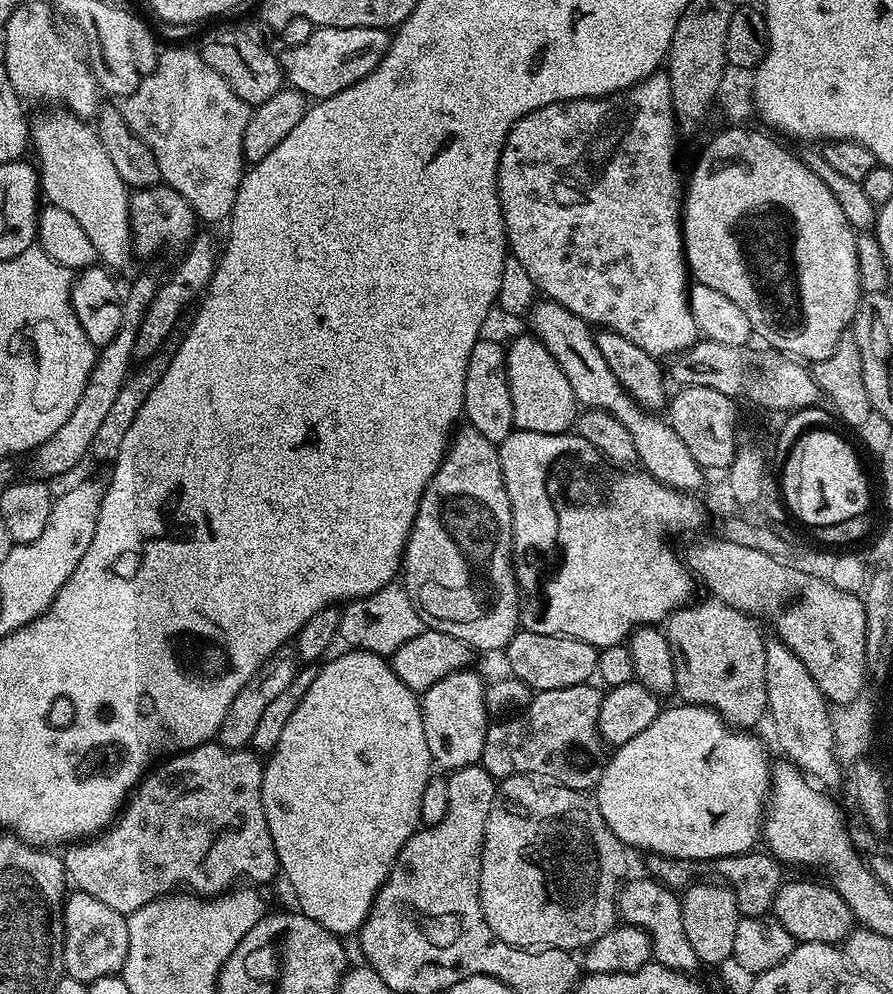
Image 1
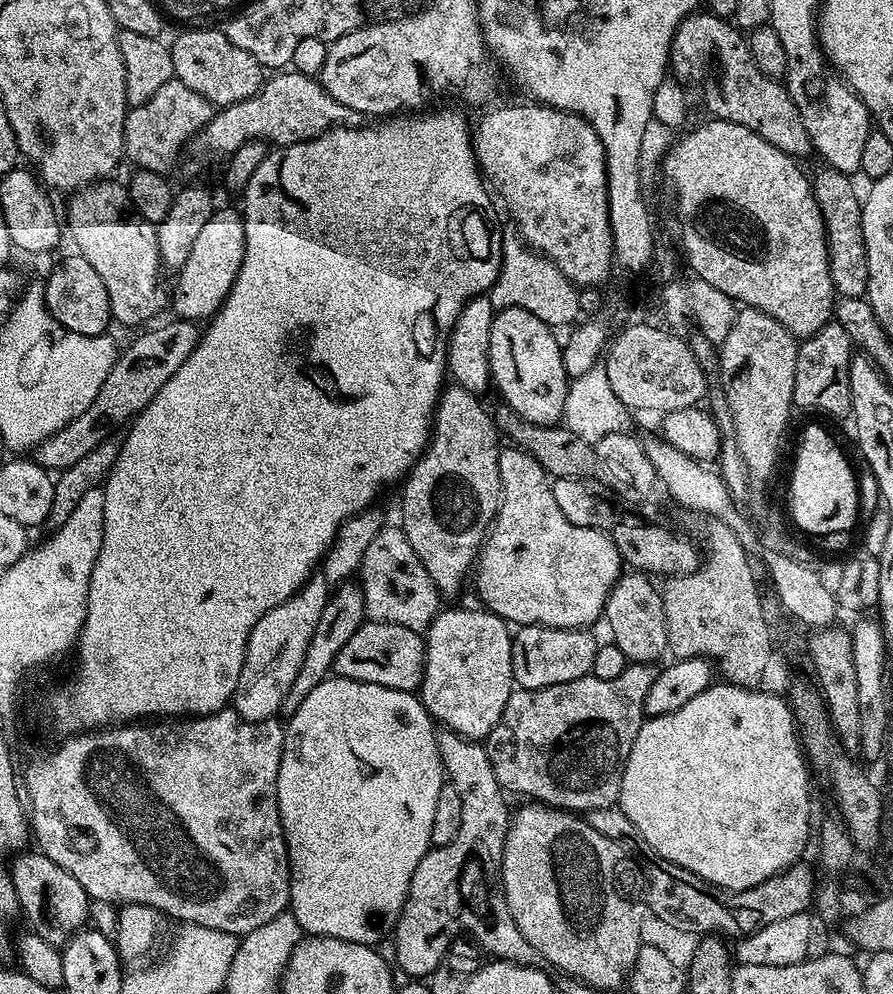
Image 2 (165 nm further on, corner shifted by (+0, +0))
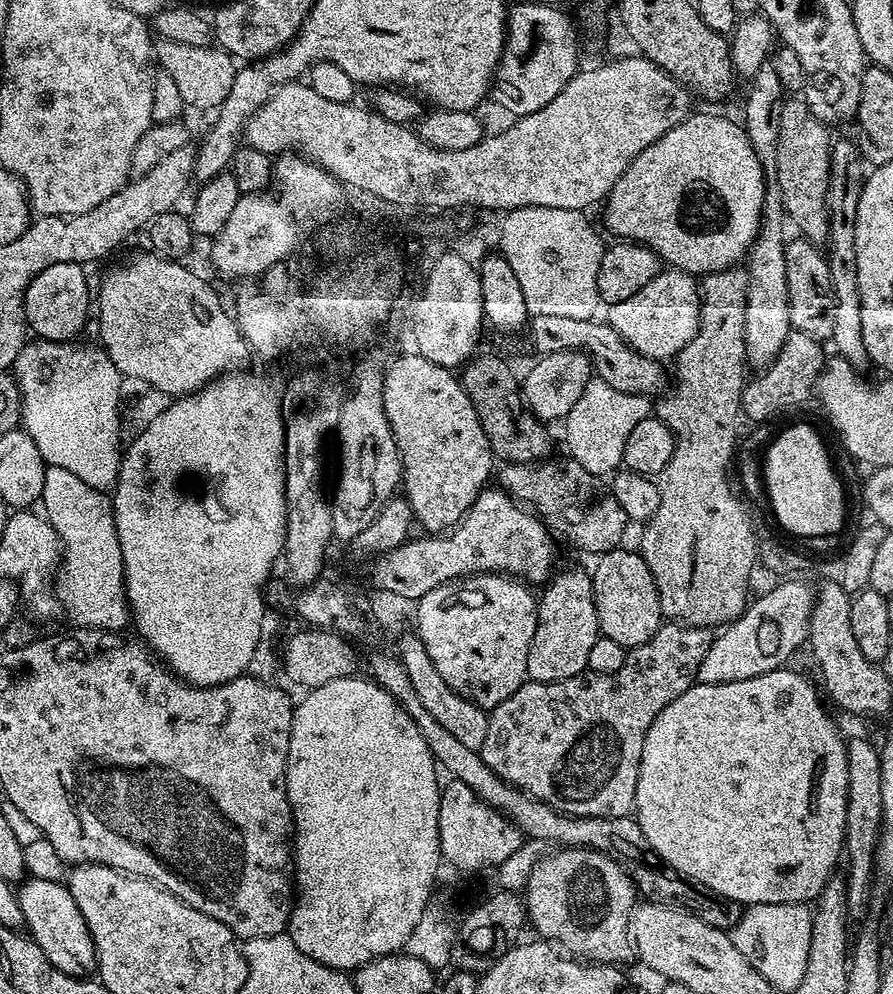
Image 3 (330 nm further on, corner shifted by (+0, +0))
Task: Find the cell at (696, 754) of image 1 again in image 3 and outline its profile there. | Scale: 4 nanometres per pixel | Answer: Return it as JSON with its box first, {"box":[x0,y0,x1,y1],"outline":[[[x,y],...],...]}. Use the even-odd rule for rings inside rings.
{"box":[634,666,848,906],"outline":[[[785,666],[785,667],[782,667],[782,668],[779,668],[779,669],[778,669],[778,670],[774,670],[774,671],[773,671],[773,672],[771,672],[771,673],[770,673],[770,674],[762,674],[762,675],[761,675],[761,676],[759,676],[759,677],[758,677],[758,678],[746,678],[746,679],[745,679],[745,680],[743,680],[743,681],[742,681],[742,682],[722,682],[722,683],[721,683],[721,684],[702,684],[702,683],[699,683],[699,682],[697,682],[697,683],[695,683],[695,684],[693,684],[693,685],[692,685],[692,687],[691,687],[691,688],[688,688],[688,689],[687,689],[687,690],[686,690],[686,694],[682,694],[682,695],[681,695],[681,696],[679,696],[679,697],[678,697],[678,698],[674,698],[674,702],[670,702],[670,706],[666,706],[666,710],[662,710],[662,714],[658,714],[658,715],[657,715],[657,716],[656,716],[656,717],[655,717],[655,718],[654,718],[654,722],[653,722],[653,723],[652,723],[652,725],[651,725],[651,726],[650,726],[650,730],[649,730],[649,731],[648,731],[648,733],[646,733],[646,735],[644,735],[644,745],[643,745],[643,746],[642,746],[642,762],[641,762],[641,763],[640,763],[640,769],[639,769],[639,770],[638,770],[638,786],[637,786],[637,787],[636,787],[636,807],[635,807],[635,809],[634,809],[634,819],[635,819],[635,820],[637,820],[637,822],[639,822],[639,823],[640,823],[640,829],[641,829],[641,830],[642,830],[642,834],[643,834],[643,835],[644,835],[644,840],[645,840],[645,842],[647,842],[647,843],[648,843],[648,846],[649,846],[649,848],[651,848],[651,849],[652,849],[652,851],[653,851],[653,852],[655,852],[655,853],[656,853],[656,855],[657,855],[657,856],[659,856],[659,857],[660,857],[660,859],[661,859],[661,860],[663,860],[663,861],[664,861],[664,863],[666,863],[666,864],[669,864],[669,866],[671,866],[671,868],[672,868],[672,869],[673,869],[673,870],[675,870],[675,872],[681,872],[681,873],[682,873],[682,874],[683,874],[683,876],[685,876],[685,877],[686,877],[686,878],[687,878],[687,880],[693,880],[693,881],[694,881],[694,882],[702,882],[702,883],[703,883],[703,884],[705,884],[705,886],[706,886],[706,887],[708,887],[708,888],[709,888],[709,889],[710,889],[710,890],[714,890],[714,894],[718,894],[718,895],[719,895],[719,896],[725,896],[725,897],[726,897],[726,899],[728,899],[728,900],[732,900],[732,901],[733,901],[733,902],[735,902],[735,904],[738,904],[738,905],[741,905],[741,906],[751,906],[751,905],[754,905],[754,904],[802,904],[802,903],[805,903],[805,902],[812,902],[812,901],[815,901],[815,899],[816,899],[816,897],[817,897],[817,896],[819,896],[819,894],[820,894],[820,891],[821,891],[821,890],[823,890],[823,888],[824,888],[824,887],[826,887],[826,886],[827,886],[827,884],[828,884],[828,882],[829,882],[829,880],[831,880],[831,879],[833,879],[833,876],[834,876],[834,873],[835,873],[835,872],[832,872],[832,871],[834,871],[834,870],[835,870],[835,868],[836,868],[836,863],[838,863],[838,862],[839,862],[839,860],[840,860],[840,863],[841,863],[841,860],[842,860],[842,853],[843,853],[843,852],[844,852],[844,831],[845,831],[845,830],[846,830],[846,798],[847,798],[847,797],[848,797],[848,766],[847,766],[847,764],[846,764],[846,758],[847,758],[847,757],[848,757],[848,749],[847,749],[847,747],[846,747],[846,740],[845,740],[845,737],[843,737],[843,738],[842,738],[842,737],[840,737],[840,732],[839,732],[839,730],[838,730],[838,729],[836,729],[836,724],[835,724],[835,722],[834,722],[834,721],[832,721],[832,716],[831,716],[831,714],[830,714],[830,713],[828,713],[828,712],[827,712],[827,710],[826,710],[826,709],[824,709],[824,704],[825,704],[825,701],[824,701],[824,700],[823,700],[823,699],[822,699],[822,696],[821,696],[821,693],[820,693],[820,692],[819,692],[819,691],[818,691],[818,688],[817,688],[817,692],[818,692],[818,693],[816,693],[816,688],[815,688],[815,686],[814,686],[814,685],[812,685],[812,684],[811,684],[811,682],[810,682],[810,681],[808,681],[808,680],[807,680],[807,678],[806,678],[806,677],[804,677],[804,676],[803,676],[803,674],[802,674],[802,673],[800,673],[800,672],[791,672],[791,670],[790,670],[790,669],[791,669],[791,667],[788,667],[788,666]]]}

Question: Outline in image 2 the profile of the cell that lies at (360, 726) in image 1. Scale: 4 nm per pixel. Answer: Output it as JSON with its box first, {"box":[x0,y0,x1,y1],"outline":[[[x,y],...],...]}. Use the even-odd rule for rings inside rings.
{"box":[278,674,446,945],"outline":[[[335,674],[323,680],[310,694],[306,694],[302,706],[293,716],[287,717],[284,730],[282,762],[278,766],[278,810],[284,831],[284,841],[288,847],[288,869],[290,870],[290,910],[298,922],[301,933],[309,936],[329,936],[342,938],[346,942],[379,945],[384,935],[396,927],[396,920],[404,908],[410,890],[410,878],[418,870],[418,862],[433,847],[432,827],[434,809],[438,803],[438,790],[446,782],[444,764],[436,745],[437,725],[431,714],[424,709],[416,692],[394,690],[390,686],[378,686],[374,682],[358,682]]]}

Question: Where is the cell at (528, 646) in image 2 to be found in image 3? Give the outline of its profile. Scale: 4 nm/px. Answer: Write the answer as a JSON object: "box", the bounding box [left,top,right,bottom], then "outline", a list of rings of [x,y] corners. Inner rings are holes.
{"box":[526,568,601,682],"outline":[[[580,568],[559,572],[543,585],[544,593],[538,596],[536,629],[534,638],[530,638],[530,654],[526,658],[528,680],[558,682],[581,675],[587,669],[594,642],[601,636],[591,575]]]}

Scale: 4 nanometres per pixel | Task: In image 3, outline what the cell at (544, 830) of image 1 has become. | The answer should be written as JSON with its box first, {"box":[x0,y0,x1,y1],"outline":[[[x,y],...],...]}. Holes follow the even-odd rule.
{"box":[522,846,638,966],"outline":[[[560,846],[552,851],[556,852],[541,855],[530,870],[522,892],[526,916],[531,927],[536,927],[537,937],[584,962],[620,966],[623,960],[633,959],[630,925],[638,893],[632,877],[613,857],[596,848]]]}

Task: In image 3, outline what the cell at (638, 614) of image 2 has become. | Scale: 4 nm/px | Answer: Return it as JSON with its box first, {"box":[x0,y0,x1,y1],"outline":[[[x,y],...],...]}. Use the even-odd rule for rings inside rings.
{"box":[591,547,662,648],"outline":[[[616,547],[595,557],[596,569],[591,569],[594,606],[598,610],[600,635],[614,638],[618,646],[637,648],[648,644],[660,629],[662,613],[660,599],[650,566],[646,566],[639,551]]]}

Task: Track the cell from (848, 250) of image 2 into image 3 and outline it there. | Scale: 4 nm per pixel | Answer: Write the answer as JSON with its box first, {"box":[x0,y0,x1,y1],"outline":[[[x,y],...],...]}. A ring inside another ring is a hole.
{"box":[774,96,832,246],"outline":[[[792,96],[783,101],[779,118],[778,146],[776,146],[776,168],[774,169],[776,188],[780,191],[780,200],[784,203],[784,208],[788,211],[789,218],[800,227],[799,235],[803,237],[803,239],[809,240],[813,246],[824,246],[827,245],[828,242],[828,191],[830,190],[830,178],[832,177],[832,137],[830,138],[828,132],[829,129],[827,125],[824,125],[820,120],[815,118],[813,112],[806,106],[802,98]]]}

